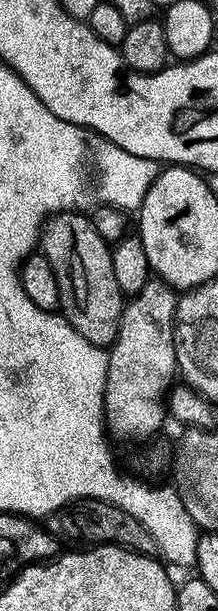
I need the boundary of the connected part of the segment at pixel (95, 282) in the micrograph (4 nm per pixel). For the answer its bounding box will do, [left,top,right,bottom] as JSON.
[38,213,126,349]

